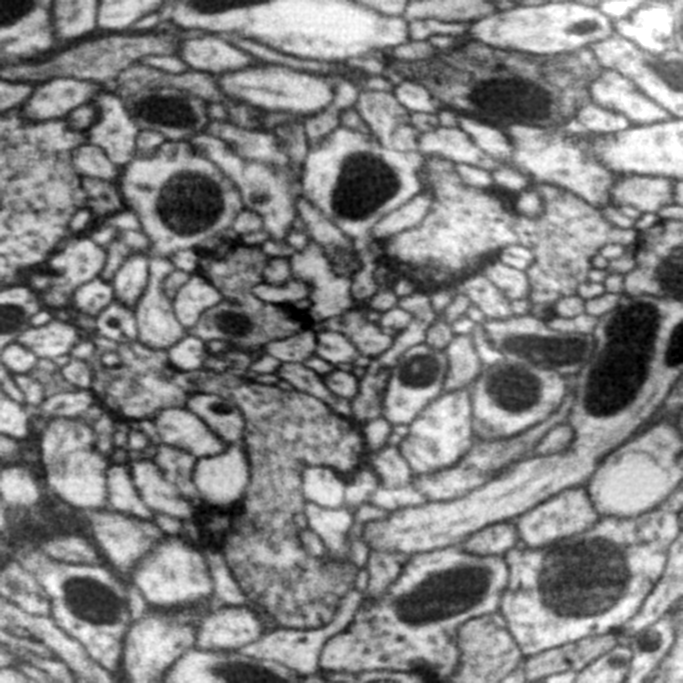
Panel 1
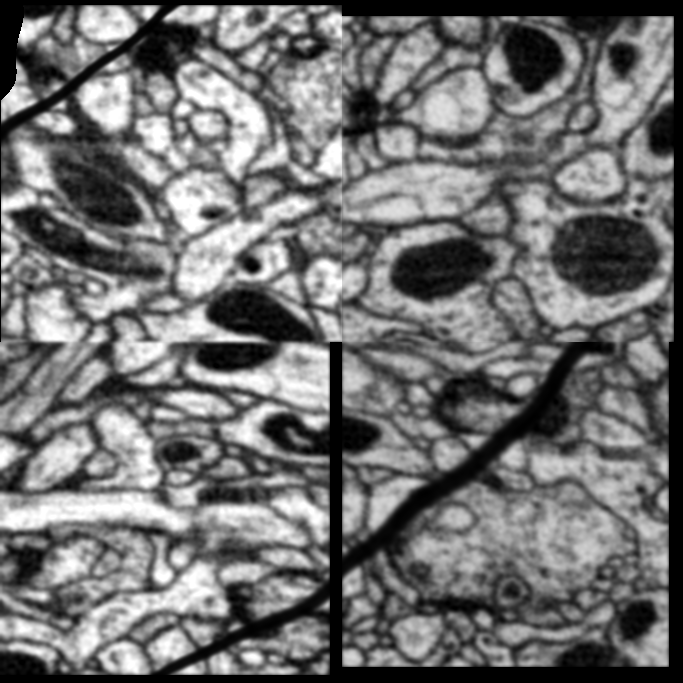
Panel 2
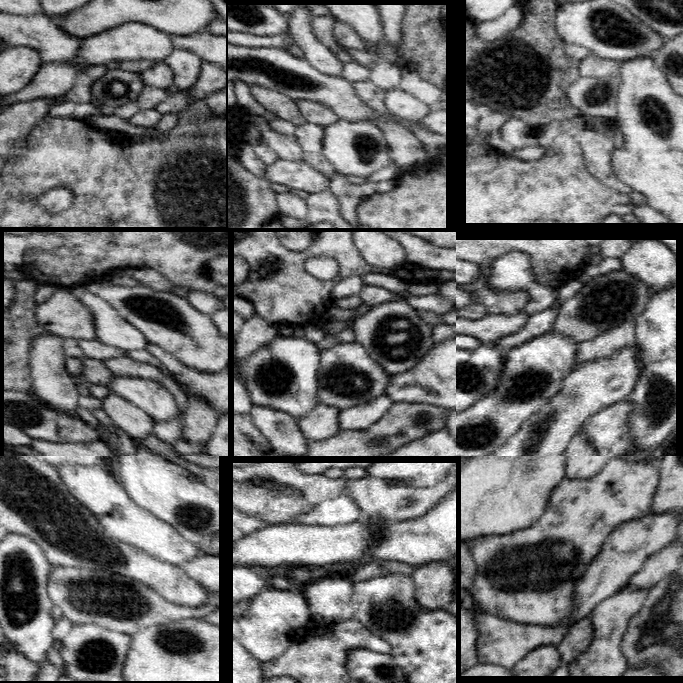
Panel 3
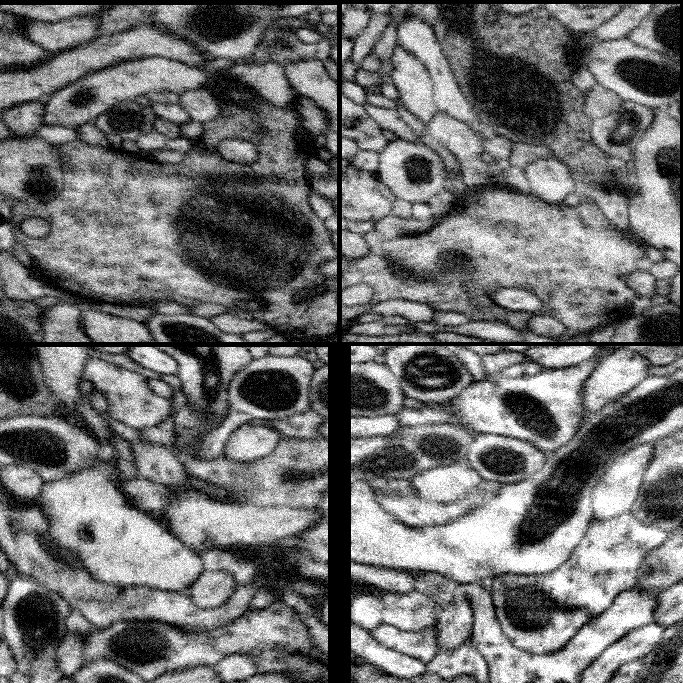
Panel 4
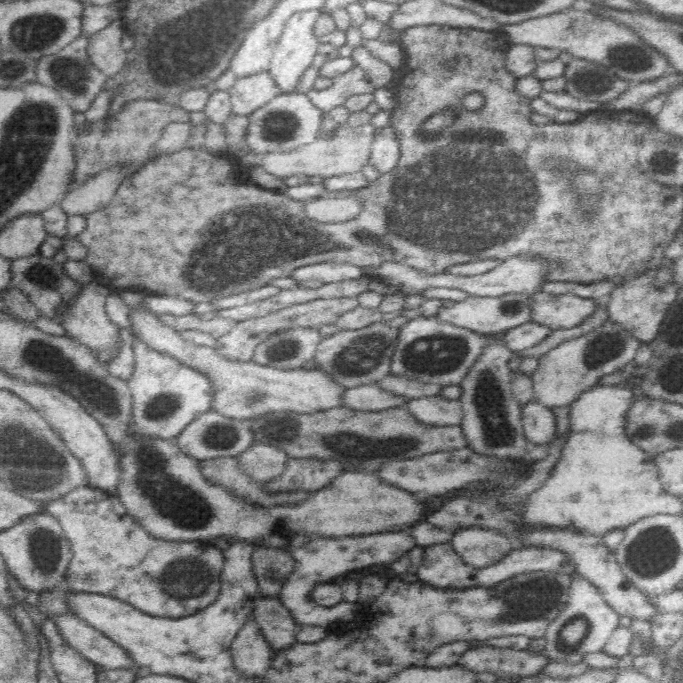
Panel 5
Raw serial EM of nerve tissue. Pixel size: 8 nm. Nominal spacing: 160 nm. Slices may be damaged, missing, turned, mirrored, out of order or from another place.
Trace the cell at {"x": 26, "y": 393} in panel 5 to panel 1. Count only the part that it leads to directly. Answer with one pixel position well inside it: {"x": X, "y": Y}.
{"x": 568, "y": 513}

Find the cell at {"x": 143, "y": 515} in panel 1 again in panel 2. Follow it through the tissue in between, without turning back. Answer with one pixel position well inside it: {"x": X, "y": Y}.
{"x": 155, "y": 132}

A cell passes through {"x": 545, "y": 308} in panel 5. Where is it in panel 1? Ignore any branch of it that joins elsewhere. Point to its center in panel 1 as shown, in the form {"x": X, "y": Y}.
{"x": 57, "y": 339}

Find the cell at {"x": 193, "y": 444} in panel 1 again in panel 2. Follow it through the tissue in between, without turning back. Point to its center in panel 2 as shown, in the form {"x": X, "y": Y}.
{"x": 250, "y": 125}

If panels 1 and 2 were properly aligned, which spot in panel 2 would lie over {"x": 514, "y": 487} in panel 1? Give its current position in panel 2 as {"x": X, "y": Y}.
{"x": 533, "y": 160}

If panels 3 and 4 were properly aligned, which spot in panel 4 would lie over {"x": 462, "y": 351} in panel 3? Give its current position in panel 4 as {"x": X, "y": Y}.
{"x": 514, "y": 377}

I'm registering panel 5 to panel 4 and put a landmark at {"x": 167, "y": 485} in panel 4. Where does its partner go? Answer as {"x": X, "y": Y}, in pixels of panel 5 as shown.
{"x": 521, "y": 461}

